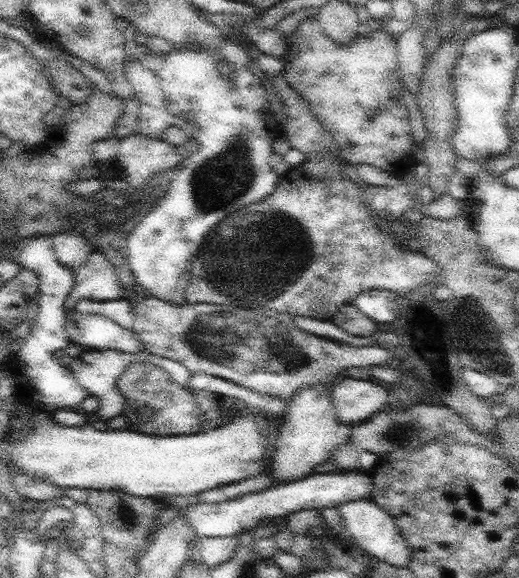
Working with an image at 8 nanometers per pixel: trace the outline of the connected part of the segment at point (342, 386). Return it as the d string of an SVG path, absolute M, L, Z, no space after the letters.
M344 374L334 381L331 396L340 423L349 427L366 421L388 405L388 390L373 378L361 380Z

